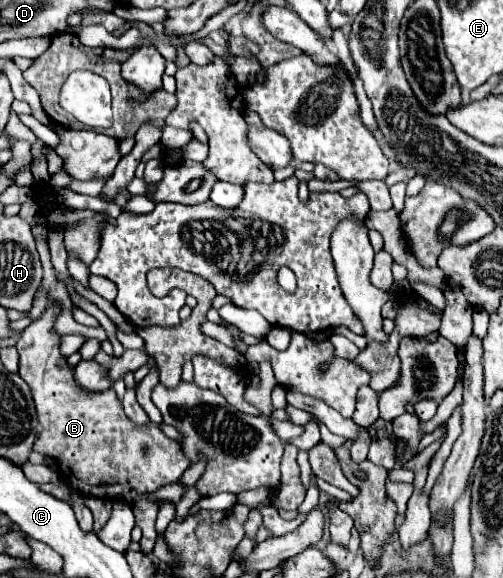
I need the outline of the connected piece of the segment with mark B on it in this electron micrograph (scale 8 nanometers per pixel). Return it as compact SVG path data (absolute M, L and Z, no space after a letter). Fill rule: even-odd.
M58 301L46 307L46 311L20 333L16 343L20 355L18 373L30 385L42 425L34 451L56 461L60 475L74 493L128 503L136 515L136 525L142 529L140 545L148 553L156 543L154 521L162 505L162 499L154 499L152 493L164 485L180 485L180 477L190 467L190 459L176 441L162 433L160 425L152 421L144 425L132 423L124 415L122 401L114 391L90 393L78 387L74 369L68 367L66 357L60 353L62 335L54 331L60 313L62 307Z

